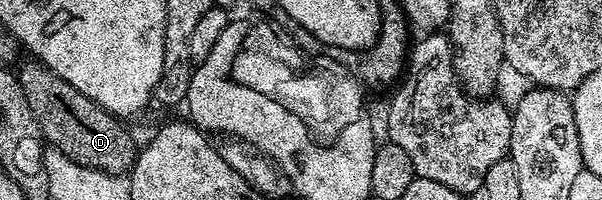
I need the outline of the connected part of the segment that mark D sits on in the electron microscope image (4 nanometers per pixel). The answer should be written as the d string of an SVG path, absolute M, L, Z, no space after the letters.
M34 61L27 62L20 71L17 70L16 76L43 140L81 166L118 176L127 174L133 168L138 147L127 129L122 127L123 122L45 66Z

